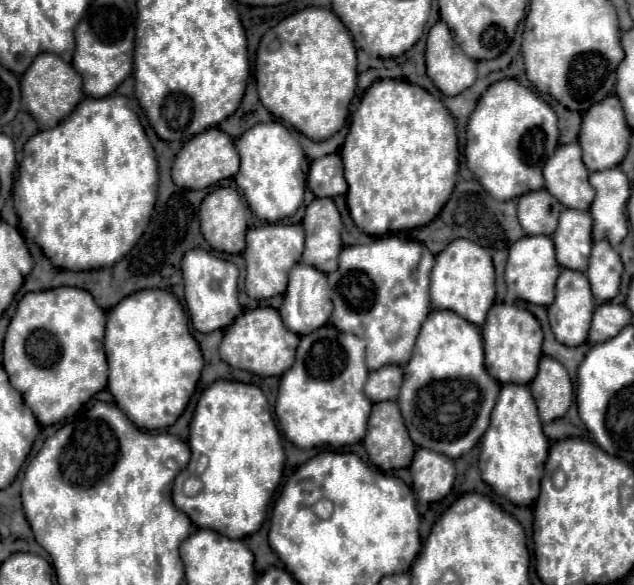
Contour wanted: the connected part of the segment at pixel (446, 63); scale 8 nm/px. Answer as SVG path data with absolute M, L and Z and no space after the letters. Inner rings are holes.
M444 21L434 23L428 31L426 69L434 85L448 97L462 93L476 81L476 61L462 53Z

